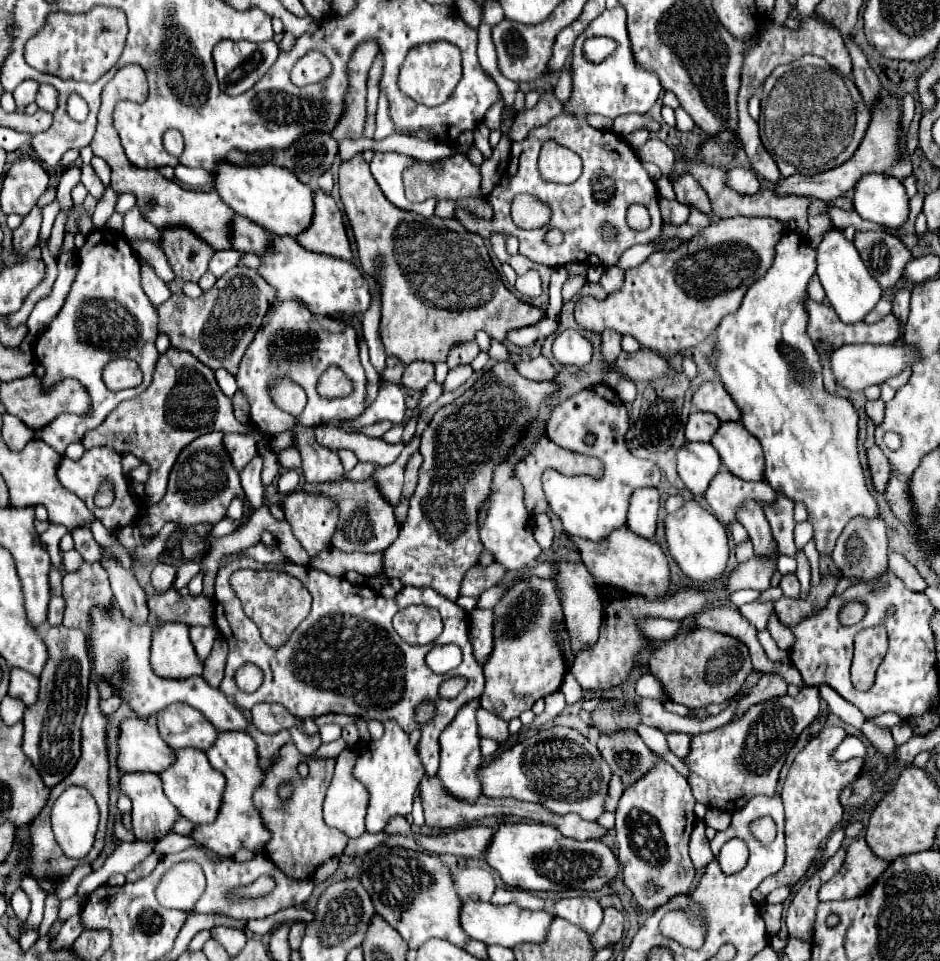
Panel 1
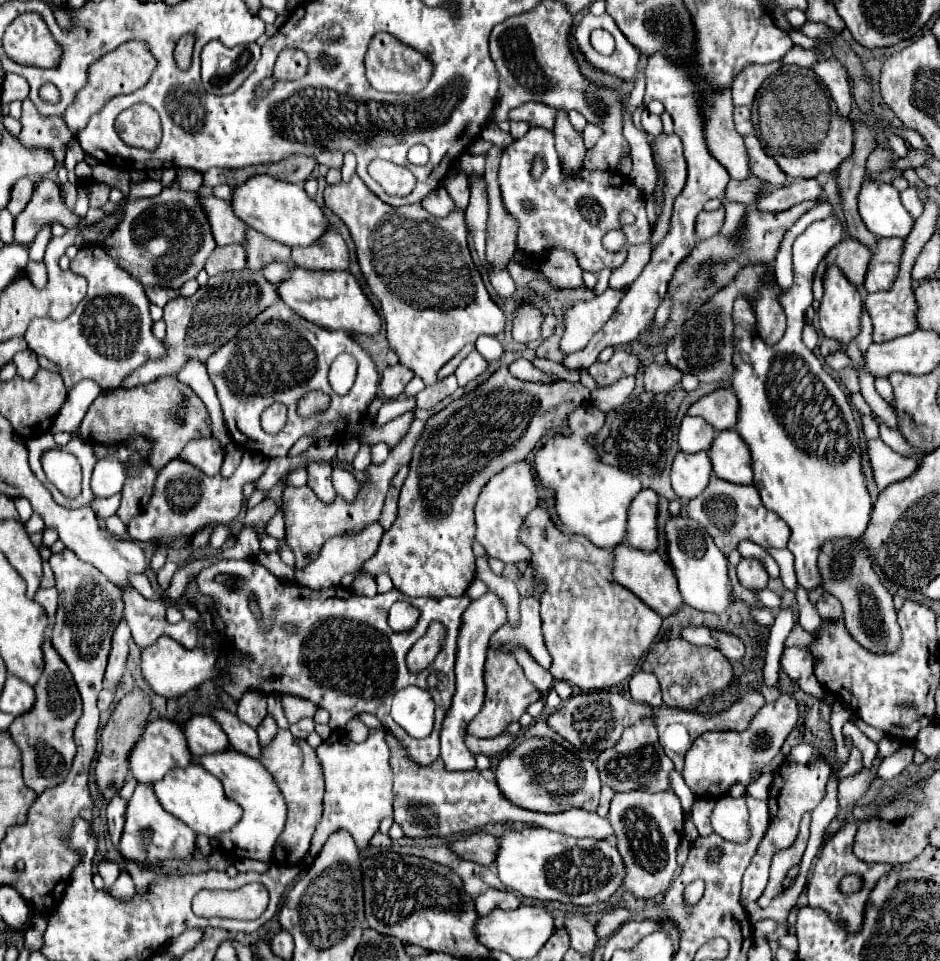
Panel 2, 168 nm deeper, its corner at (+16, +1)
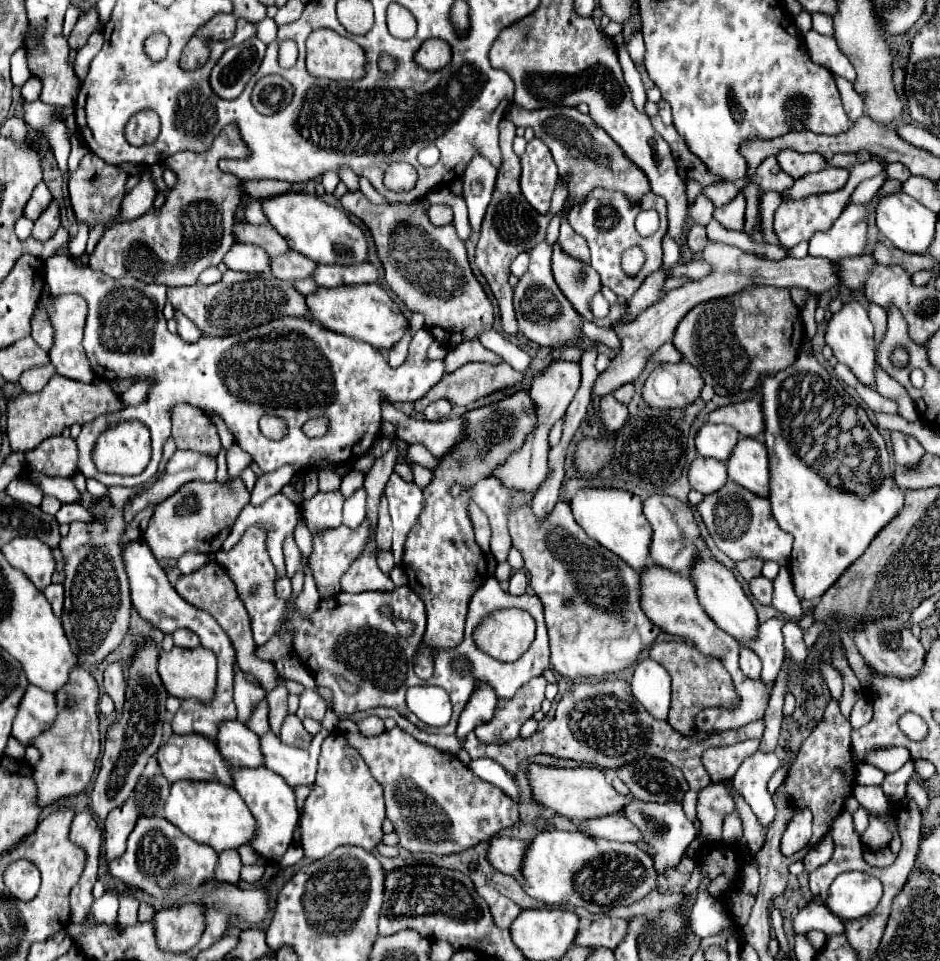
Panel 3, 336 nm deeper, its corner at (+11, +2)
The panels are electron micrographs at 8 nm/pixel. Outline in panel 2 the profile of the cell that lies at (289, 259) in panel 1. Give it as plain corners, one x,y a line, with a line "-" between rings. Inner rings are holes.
290,266
290,276
284,278
278,286
278,296
288,304
296,314
308,322
328,328
328,330
346,330
358,334
376,334
380,328
380,318
374,306
366,300
356,278
350,272
308,272
306,268

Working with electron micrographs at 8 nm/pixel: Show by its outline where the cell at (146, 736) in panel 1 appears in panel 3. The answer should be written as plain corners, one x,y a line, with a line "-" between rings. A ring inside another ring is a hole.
173,735
157,753
159,767
169,783
175,783
179,779
187,781
217,781
227,787
233,787
233,775
231,767
225,765
225,759
221,759
221,753
217,751
217,745
203,735

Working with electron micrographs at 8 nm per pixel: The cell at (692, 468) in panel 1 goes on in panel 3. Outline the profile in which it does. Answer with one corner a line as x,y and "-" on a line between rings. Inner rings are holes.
699,455
689,469
689,483
695,491
701,491
703,495
719,491
719,487
727,483
727,465

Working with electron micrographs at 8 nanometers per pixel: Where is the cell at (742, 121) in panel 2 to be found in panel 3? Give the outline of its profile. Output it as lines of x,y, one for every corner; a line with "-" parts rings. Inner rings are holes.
783,151
777,155
777,161
781,169
791,175
793,179
801,179
807,173
823,171
827,167
827,159
817,153
795,153
795,151

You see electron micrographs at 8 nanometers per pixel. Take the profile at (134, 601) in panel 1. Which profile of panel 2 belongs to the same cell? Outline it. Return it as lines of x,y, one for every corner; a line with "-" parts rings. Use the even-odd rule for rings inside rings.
124,618
124,620
120,620
120,624
116,626
116,632
112,636
112,650
108,656
108,668
106,668
106,676
104,676
108,686
112,686
112,688
122,678
124,664
128,658
128,642
130,642
130,628

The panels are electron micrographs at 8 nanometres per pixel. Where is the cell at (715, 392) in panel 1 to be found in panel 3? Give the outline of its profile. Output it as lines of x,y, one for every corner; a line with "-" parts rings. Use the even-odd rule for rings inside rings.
755,399
713,411
709,415
709,423
727,423
735,427
743,437
761,437
765,433
761,403

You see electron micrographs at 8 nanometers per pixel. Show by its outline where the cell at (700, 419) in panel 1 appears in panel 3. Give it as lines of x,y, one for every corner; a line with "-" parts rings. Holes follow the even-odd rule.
705,423
695,437
697,453
717,461
727,461
737,441
739,441
739,433
733,427
713,425
713,423

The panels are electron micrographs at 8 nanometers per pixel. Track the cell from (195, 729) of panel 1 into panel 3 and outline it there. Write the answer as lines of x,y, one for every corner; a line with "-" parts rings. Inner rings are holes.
237,719
229,723
221,723
217,733
217,747
231,767
261,767
263,765
259,737
253,735
253,731
249,731

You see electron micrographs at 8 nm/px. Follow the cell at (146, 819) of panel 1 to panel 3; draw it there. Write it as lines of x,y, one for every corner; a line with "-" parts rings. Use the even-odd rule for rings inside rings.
141,817
127,839
127,851
109,863
109,873
131,889
141,889
157,901
173,903
211,881
217,859
217,853
209,845
195,843
169,821
161,817

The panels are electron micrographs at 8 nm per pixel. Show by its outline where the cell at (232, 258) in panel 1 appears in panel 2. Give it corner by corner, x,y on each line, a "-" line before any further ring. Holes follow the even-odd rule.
232,244
232,246
216,248
216,252
212,252
212,256
208,258
204,270
208,272
208,276
216,276
220,272
240,270
244,268
244,264
246,264
244,248
240,244

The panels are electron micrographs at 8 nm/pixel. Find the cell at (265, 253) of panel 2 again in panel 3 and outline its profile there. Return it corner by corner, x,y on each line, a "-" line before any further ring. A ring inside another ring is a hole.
289,251
285,255
279,255
271,263
271,273
281,279
281,281
297,281
297,279
307,279
315,271
315,263
307,257
303,257
297,251

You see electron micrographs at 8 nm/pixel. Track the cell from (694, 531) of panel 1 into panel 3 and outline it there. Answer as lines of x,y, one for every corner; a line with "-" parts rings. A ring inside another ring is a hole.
701,557
695,567
693,567
693,581
697,587
697,597
703,605
703,609
707,611
707,615
717,623
717,627
721,627
725,633
733,635
733,639
737,639
741,643
741,647
749,647
749,641
757,639
757,613
753,603
749,601
749,597
743,593
741,583
735,579
735,573
725,569
721,563
717,563
711,557

